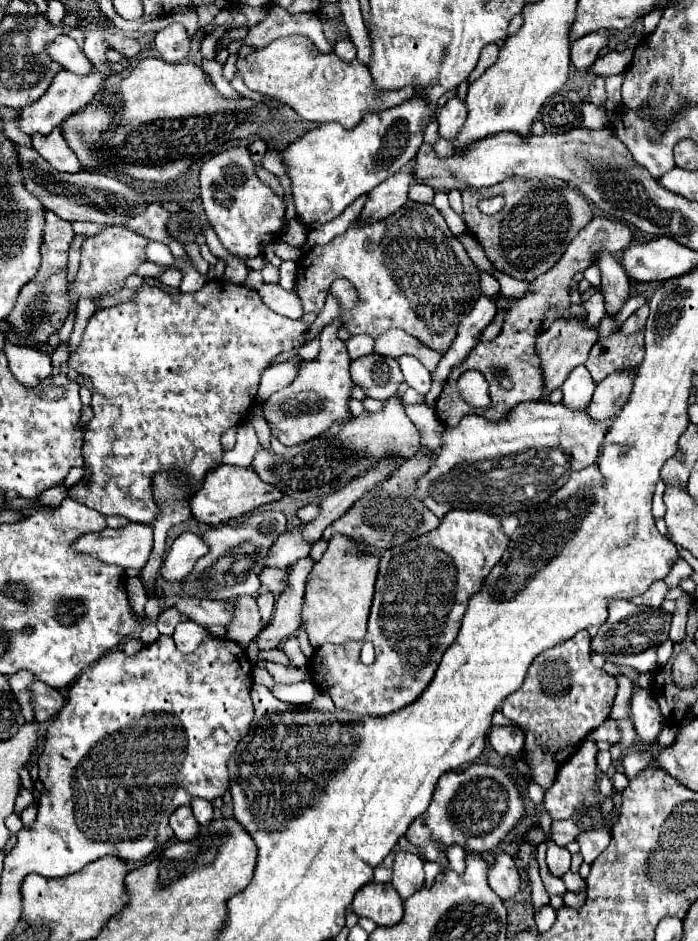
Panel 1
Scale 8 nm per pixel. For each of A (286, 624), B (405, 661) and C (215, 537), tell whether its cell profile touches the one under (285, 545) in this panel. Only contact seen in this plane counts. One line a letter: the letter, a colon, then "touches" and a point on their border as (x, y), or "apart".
A: touches (297, 560)
B: apart
C: touches (265, 554)

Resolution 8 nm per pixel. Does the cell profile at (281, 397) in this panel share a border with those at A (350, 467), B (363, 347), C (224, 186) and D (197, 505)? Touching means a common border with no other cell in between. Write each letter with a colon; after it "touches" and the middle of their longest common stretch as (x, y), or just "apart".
A: touches (321, 433)
B: touches (347, 351)
C: apart
D: apart

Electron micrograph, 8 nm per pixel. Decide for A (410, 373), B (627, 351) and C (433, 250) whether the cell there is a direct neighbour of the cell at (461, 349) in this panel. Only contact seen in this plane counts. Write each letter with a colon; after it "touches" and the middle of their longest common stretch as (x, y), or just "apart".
A: touches (430, 385)
B: apart
C: touches (460, 322)

